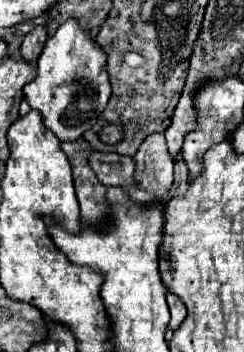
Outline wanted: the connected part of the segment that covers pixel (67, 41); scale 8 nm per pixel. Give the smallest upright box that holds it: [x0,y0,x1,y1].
[23,20,111,142]

